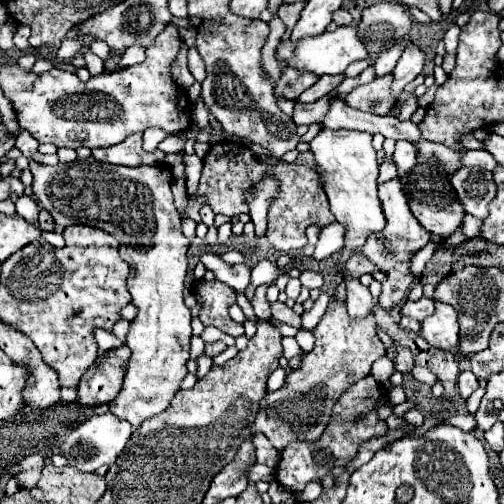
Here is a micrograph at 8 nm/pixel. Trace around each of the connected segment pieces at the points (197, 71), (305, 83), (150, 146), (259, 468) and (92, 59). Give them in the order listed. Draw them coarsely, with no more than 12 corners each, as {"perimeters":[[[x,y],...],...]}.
{"perimeters":[[[196,47],[188,50],[190,71],[195,80],[206,78],[205,65]],[[286,69],[276,95],[296,99],[318,81],[316,73]],[[146,129],[144,149],[154,151],[166,137],[164,131]],[[260,465],[250,467],[248,485],[274,481],[274,471]],[[86,53],[86,67],[92,77],[104,73],[98,55]]]}

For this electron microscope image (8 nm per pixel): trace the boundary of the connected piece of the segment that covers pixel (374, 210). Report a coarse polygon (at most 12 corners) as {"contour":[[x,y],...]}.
{"contour":[[372,137],[310,143],[330,211],[360,251],[386,225]]}

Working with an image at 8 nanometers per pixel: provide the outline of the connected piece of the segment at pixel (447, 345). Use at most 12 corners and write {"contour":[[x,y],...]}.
{"contour":[[436,301],[422,321],[422,339],[452,351],[458,341],[458,313]]}

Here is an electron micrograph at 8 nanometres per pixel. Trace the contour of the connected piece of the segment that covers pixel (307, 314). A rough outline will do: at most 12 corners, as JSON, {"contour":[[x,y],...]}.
{"contour":[[330,295],[314,301],[314,307],[302,313],[302,329],[314,329],[326,313]]}

